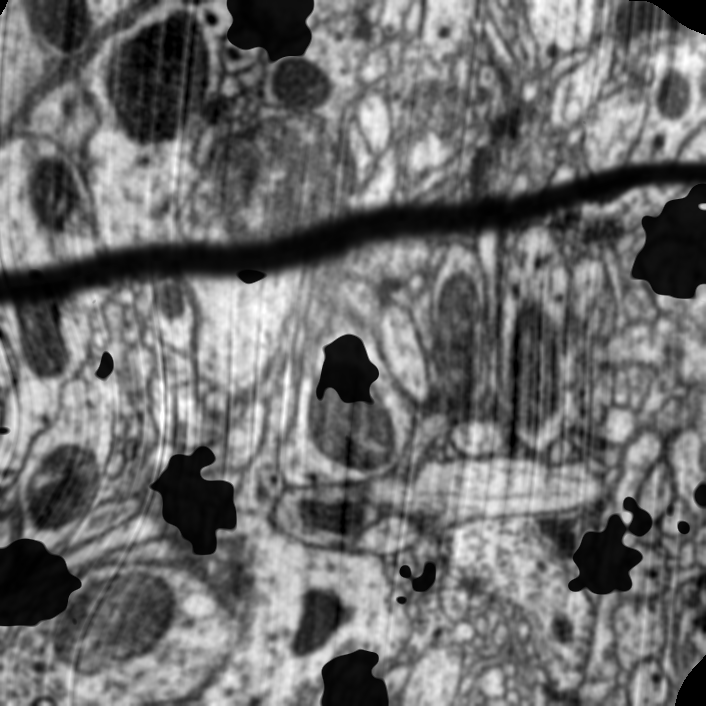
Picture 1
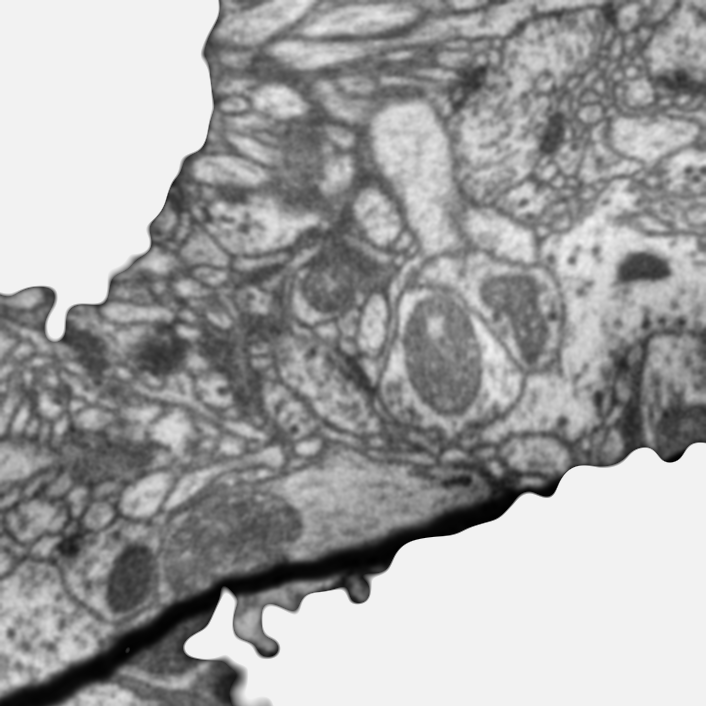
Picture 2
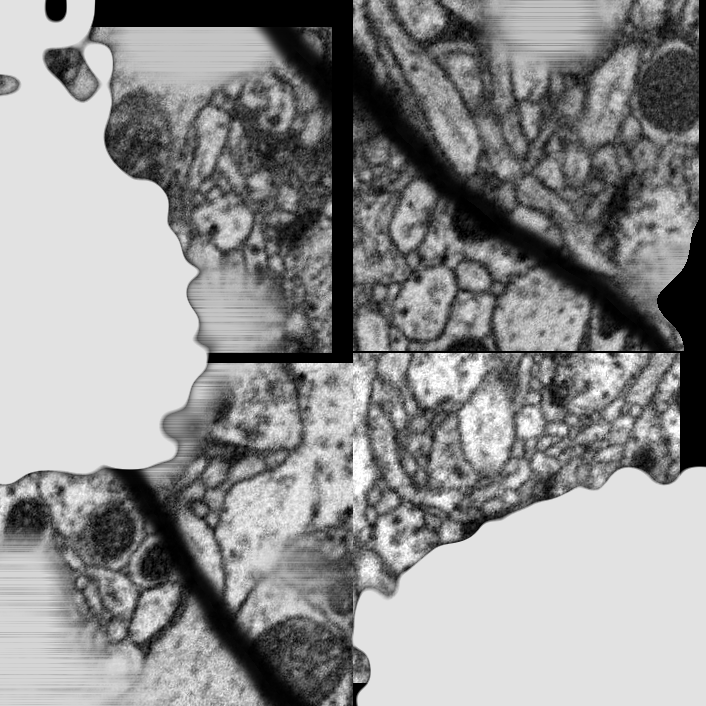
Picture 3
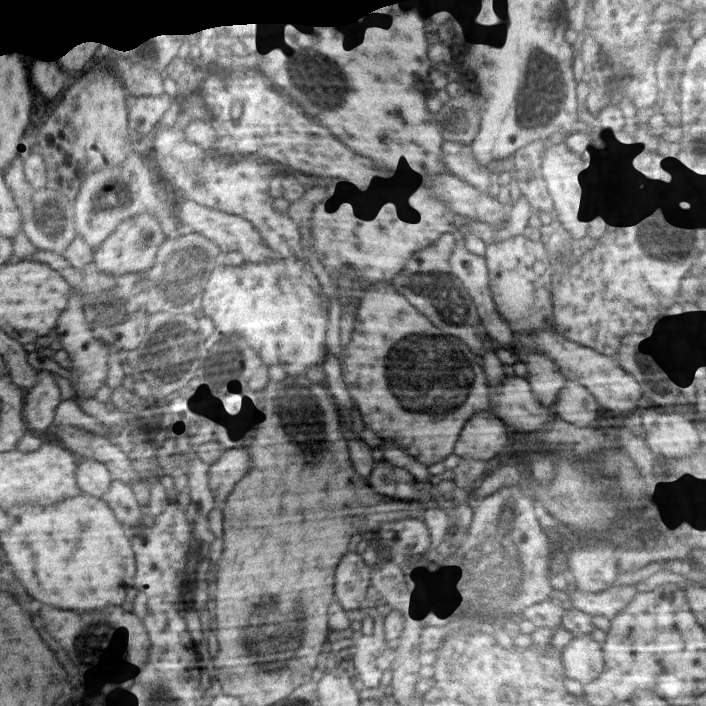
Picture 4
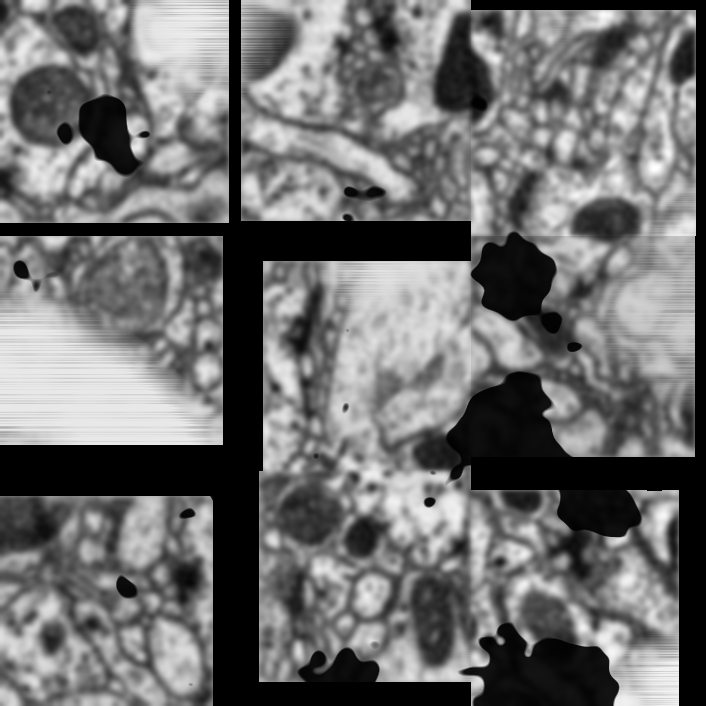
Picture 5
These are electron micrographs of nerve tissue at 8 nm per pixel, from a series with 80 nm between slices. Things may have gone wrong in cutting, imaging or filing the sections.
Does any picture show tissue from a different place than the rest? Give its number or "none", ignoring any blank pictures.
none

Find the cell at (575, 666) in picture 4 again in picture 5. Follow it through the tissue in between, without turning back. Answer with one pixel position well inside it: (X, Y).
(207, 369)

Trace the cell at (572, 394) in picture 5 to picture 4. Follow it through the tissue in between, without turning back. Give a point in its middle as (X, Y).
(673, 436)

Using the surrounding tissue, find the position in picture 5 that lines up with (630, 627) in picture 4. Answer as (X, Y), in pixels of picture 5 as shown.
(6, 621)

